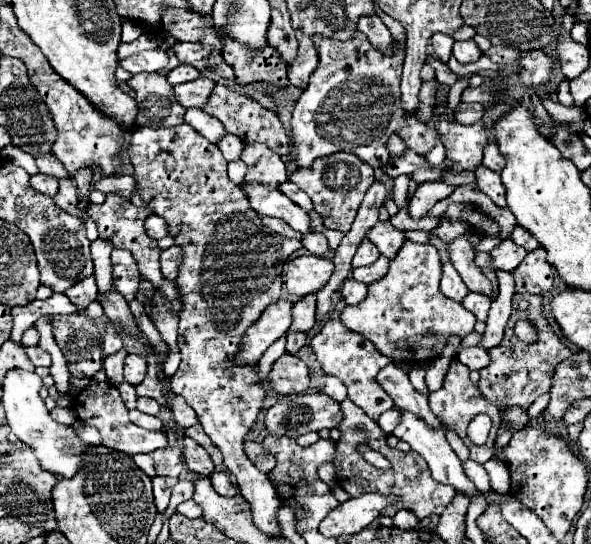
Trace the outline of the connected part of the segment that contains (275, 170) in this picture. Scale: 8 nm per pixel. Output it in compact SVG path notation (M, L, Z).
M246 144L240 158L248 166L246 182L262 182L266 186L278 188L282 182L288 180L284 160L266 144Z

